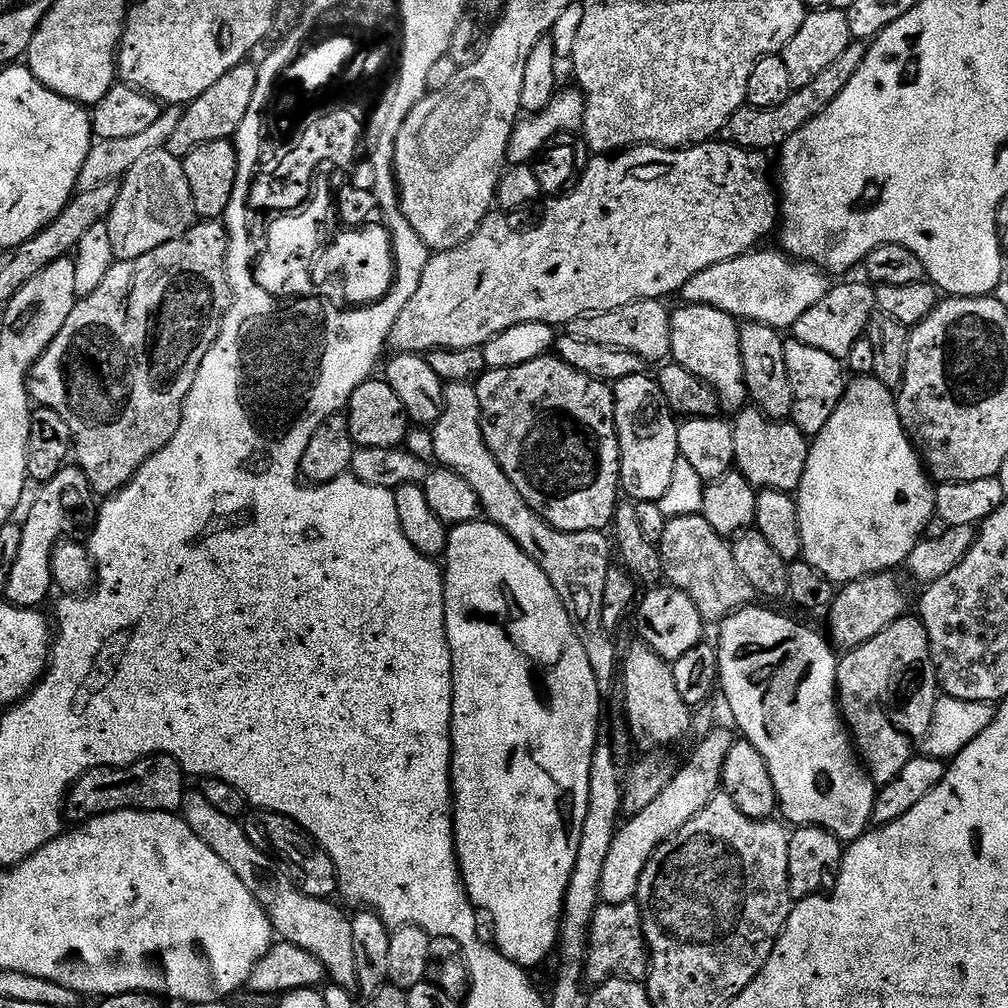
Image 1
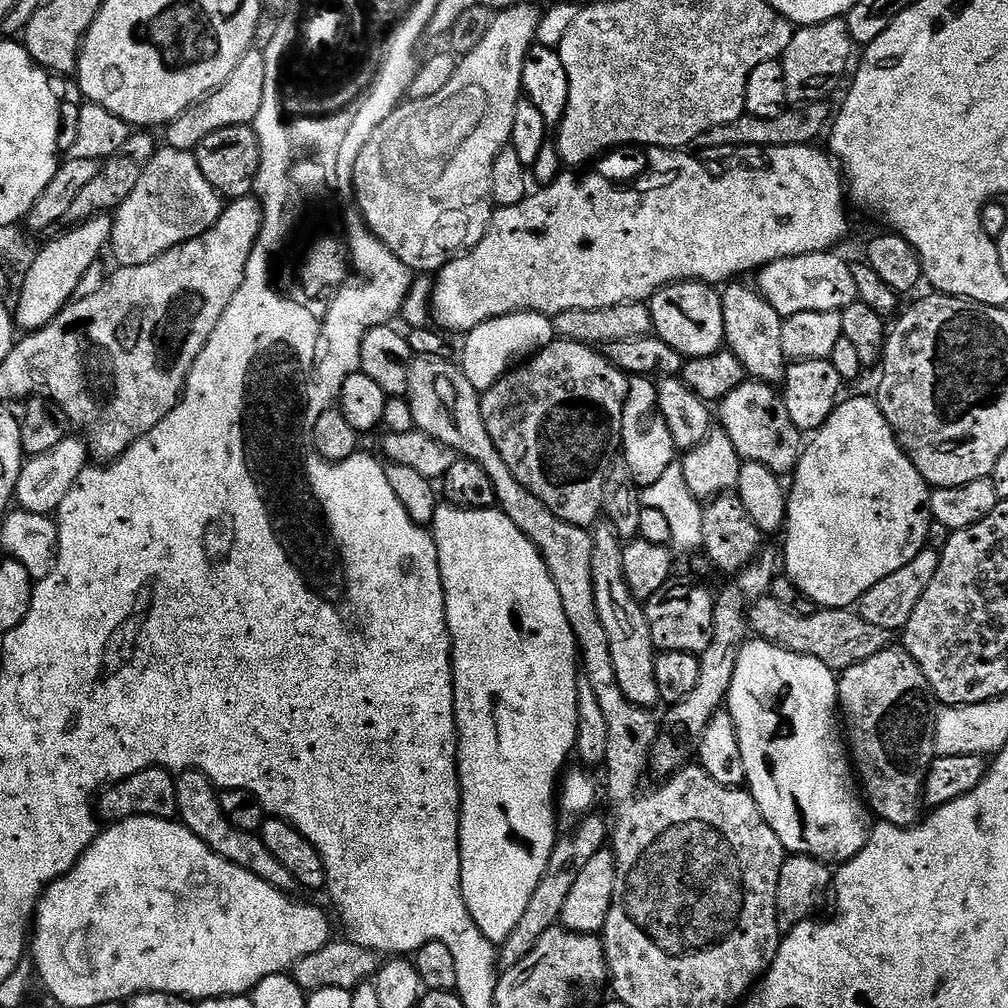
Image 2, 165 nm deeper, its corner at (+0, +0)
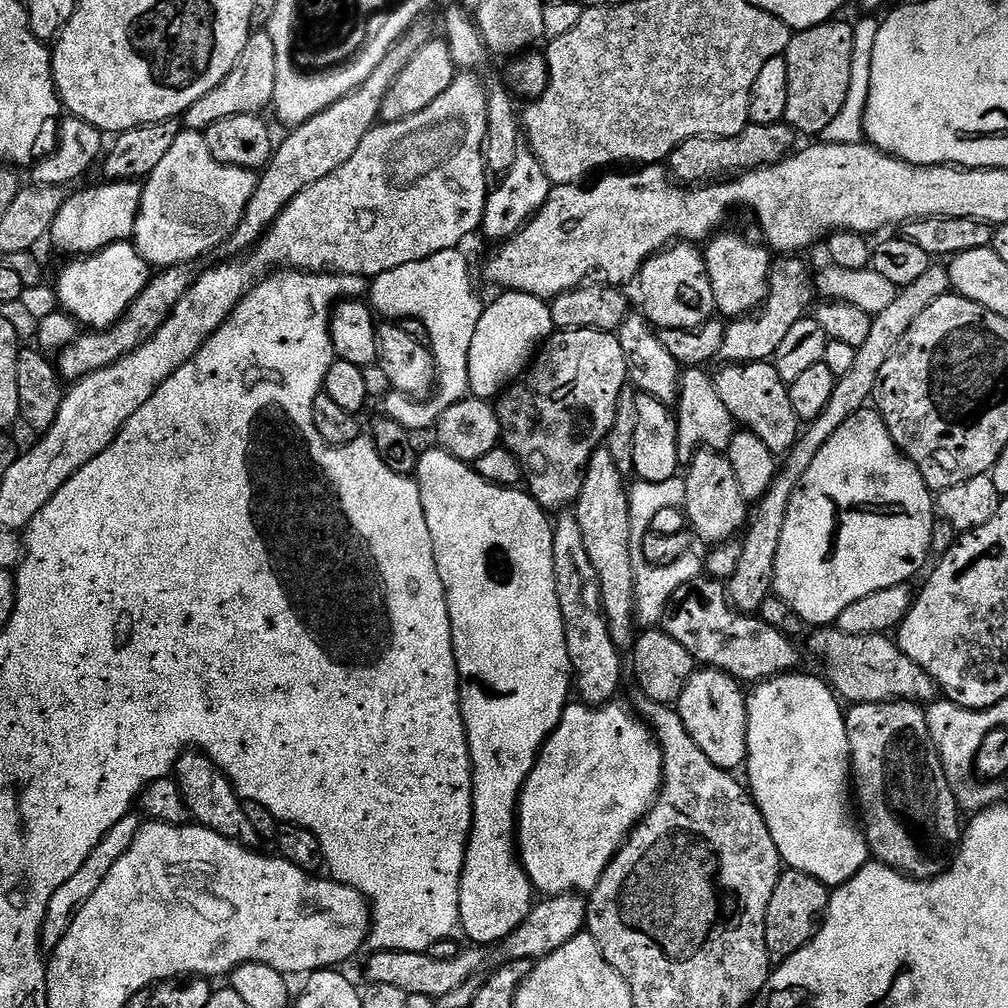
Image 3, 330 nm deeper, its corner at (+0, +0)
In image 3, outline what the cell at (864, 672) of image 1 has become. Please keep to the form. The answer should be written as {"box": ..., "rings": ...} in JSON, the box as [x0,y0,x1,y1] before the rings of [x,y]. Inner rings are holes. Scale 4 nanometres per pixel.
{"box":[844,700,962,880],"rings":[[[891,700],[885,704],[853,704],[847,709],[844,725],[852,751],[854,796],[871,855],[887,868],[911,876],[913,880],[933,880],[948,869],[949,857],[960,843],[962,809],[944,772],[936,744],[932,741],[927,711],[911,700]]]}

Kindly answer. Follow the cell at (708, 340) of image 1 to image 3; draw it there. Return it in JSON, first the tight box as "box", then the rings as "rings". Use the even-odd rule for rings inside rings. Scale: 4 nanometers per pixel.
{"box":[639,242,717,329],"rings":[[[676,242],[651,256],[640,267],[639,284],[642,314],[657,329],[701,328],[717,315],[704,253],[695,243]]]}

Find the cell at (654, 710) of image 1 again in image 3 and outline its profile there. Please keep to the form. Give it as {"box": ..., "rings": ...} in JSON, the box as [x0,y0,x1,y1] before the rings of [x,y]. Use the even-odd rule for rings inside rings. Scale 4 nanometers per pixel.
{"box":[574,446,636,650],"rings":[[[601,446],[588,463],[574,515],[578,526],[582,526],[582,542],[586,542],[586,551],[590,554],[595,583],[600,583],[599,607],[608,623],[610,638],[621,650],[631,649],[634,643],[632,624],[636,610],[636,570],[632,562],[634,541],[628,494],[626,478],[621,475],[614,458],[610,458],[607,447]]]}

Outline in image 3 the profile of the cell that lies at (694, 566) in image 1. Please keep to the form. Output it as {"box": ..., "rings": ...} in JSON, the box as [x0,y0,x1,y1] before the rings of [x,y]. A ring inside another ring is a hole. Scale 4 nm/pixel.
{"box":[819,626,938,705],"rings":[[[835,626],[821,627],[819,632],[821,644],[833,648],[833,654],[824,654],[820,660],[828,671],[827,683],[841,701],[853,705],[885,704],[891,700],[932,702],[937,699],[938,689],[930,674],[926,674],[918,662],[906,658],[895,639],[884,634],[855,636]]]}

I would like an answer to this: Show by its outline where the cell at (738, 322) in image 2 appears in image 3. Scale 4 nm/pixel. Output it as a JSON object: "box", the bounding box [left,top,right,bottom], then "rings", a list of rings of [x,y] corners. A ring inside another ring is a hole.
{"box":[703,232,774,318],"rings":[[[727,232],[713,235],[707,241],[703,249],[704,261],[710,286],[714,290],[717,313],[724,318],[739,318],[757,311],[763,305],[768,296],[768,275],[772,273],[774,260],[763,243],[751,244],[744,236]]]}

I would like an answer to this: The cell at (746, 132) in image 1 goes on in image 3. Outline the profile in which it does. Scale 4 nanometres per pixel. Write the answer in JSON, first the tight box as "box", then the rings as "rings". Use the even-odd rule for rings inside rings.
{"box":[666,122,798,186],"rings":[[[750,122],[737,136],[699,136],[682,142],[668,155],[666,167],[681,185],[696,186],[701,182],[712,182],[717,178],[727,177],[724,176],[727,172],[743,174],[757,168],[771,168],[772,165],[779,164],[781,160],[792,155],[797,147],[796,140],[798,133],[786,123]]]}

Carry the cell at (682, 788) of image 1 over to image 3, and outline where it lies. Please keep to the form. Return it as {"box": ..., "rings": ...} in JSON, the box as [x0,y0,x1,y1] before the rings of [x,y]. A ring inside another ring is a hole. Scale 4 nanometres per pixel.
{"box":[364,894,588,1001],"rings":[[[580,894],[549,896],[541,901],[541,904],[539,901],[533,907],[532,913],[496,947],[468,946],[447,962],[430,958],[427,952],[374,952],[367,957],[369,960],[364,968],[365,981],[368,984],[398,986],[398,990],[402,990],[407,996],[426,994],[436,1001],[442,998],[442,994],[452,993],[472,976],[483,973],[482,970],[487,964],[500,966],[513,964],[515,960],[544,960],[554,950],[566,946],[570,938],[585,931],[588,906],[585,897]]]}

